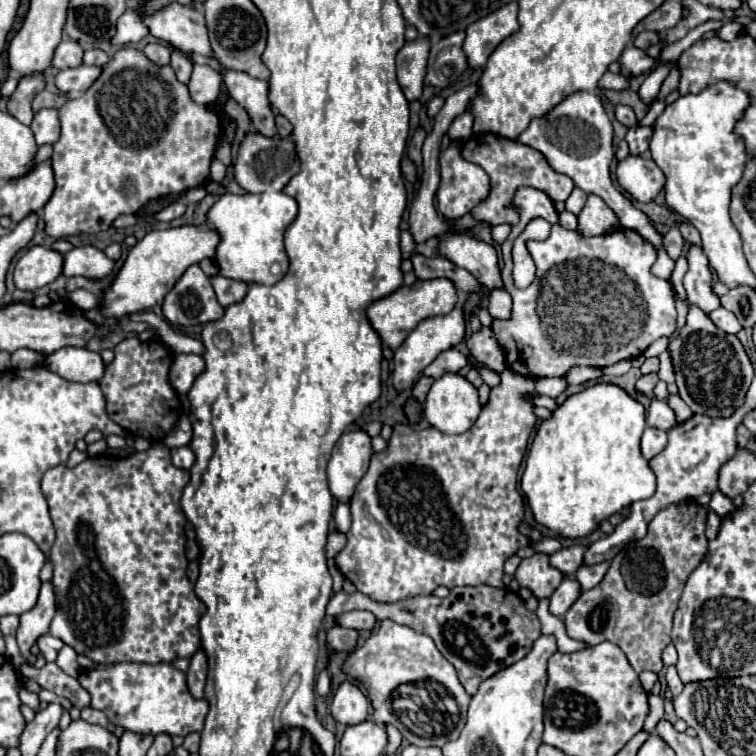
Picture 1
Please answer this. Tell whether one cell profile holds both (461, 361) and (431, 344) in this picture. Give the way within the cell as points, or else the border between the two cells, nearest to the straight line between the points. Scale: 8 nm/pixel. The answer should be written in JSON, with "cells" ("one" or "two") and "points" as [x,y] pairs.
{"cells":"two","points":[[422,374],[425,367],[428,367],[437,358],[439,353],[456,347]]}

